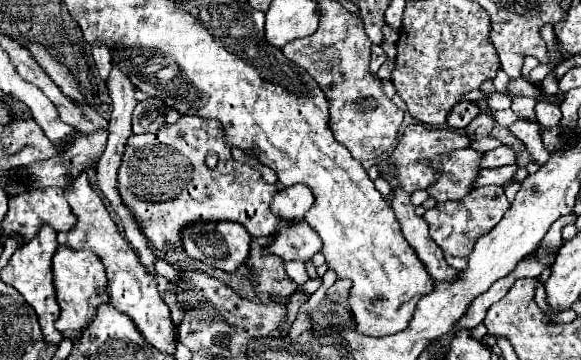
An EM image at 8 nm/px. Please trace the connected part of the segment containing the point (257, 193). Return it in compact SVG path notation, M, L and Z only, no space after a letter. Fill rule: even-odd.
M183 115L175 125L161 127L159 133L143 133L131 135L127 141L127 149L123 155L123 163L119 167L119 193L123 203L137 215L141 223L143 235L149 239L151 247L157 251L175 249L181 245L179 231L193 221L237 221L241 223L251 237L273 235L277 217L269 211L271 199L277 193L275 185L265 183L261 173L245 163L237 163L231 157L229 145L225 143L225 131L219 121L215 119L201 119L193 115ZM209 153L217 155L217 167L209 169L205 157Z

